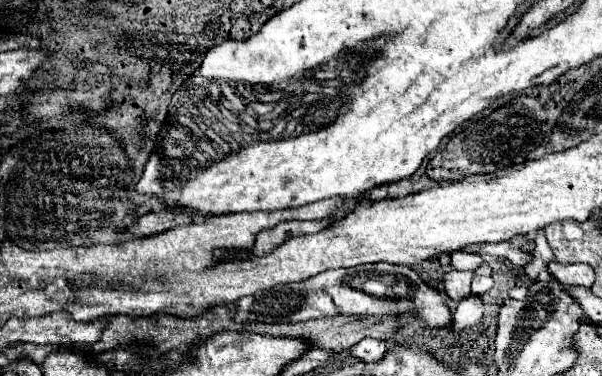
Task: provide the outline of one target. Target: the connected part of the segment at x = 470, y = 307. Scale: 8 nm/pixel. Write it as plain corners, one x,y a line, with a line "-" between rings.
472,293
472,295
468,295
468,297
458,301
458,307
454,311
452,327
454,327
454,331
466,329
466,327
474,325
474,323
468,323
468,321
476,321
478,323
482,319
482,315
484,315
484,303
482,303
482,299
478,295

